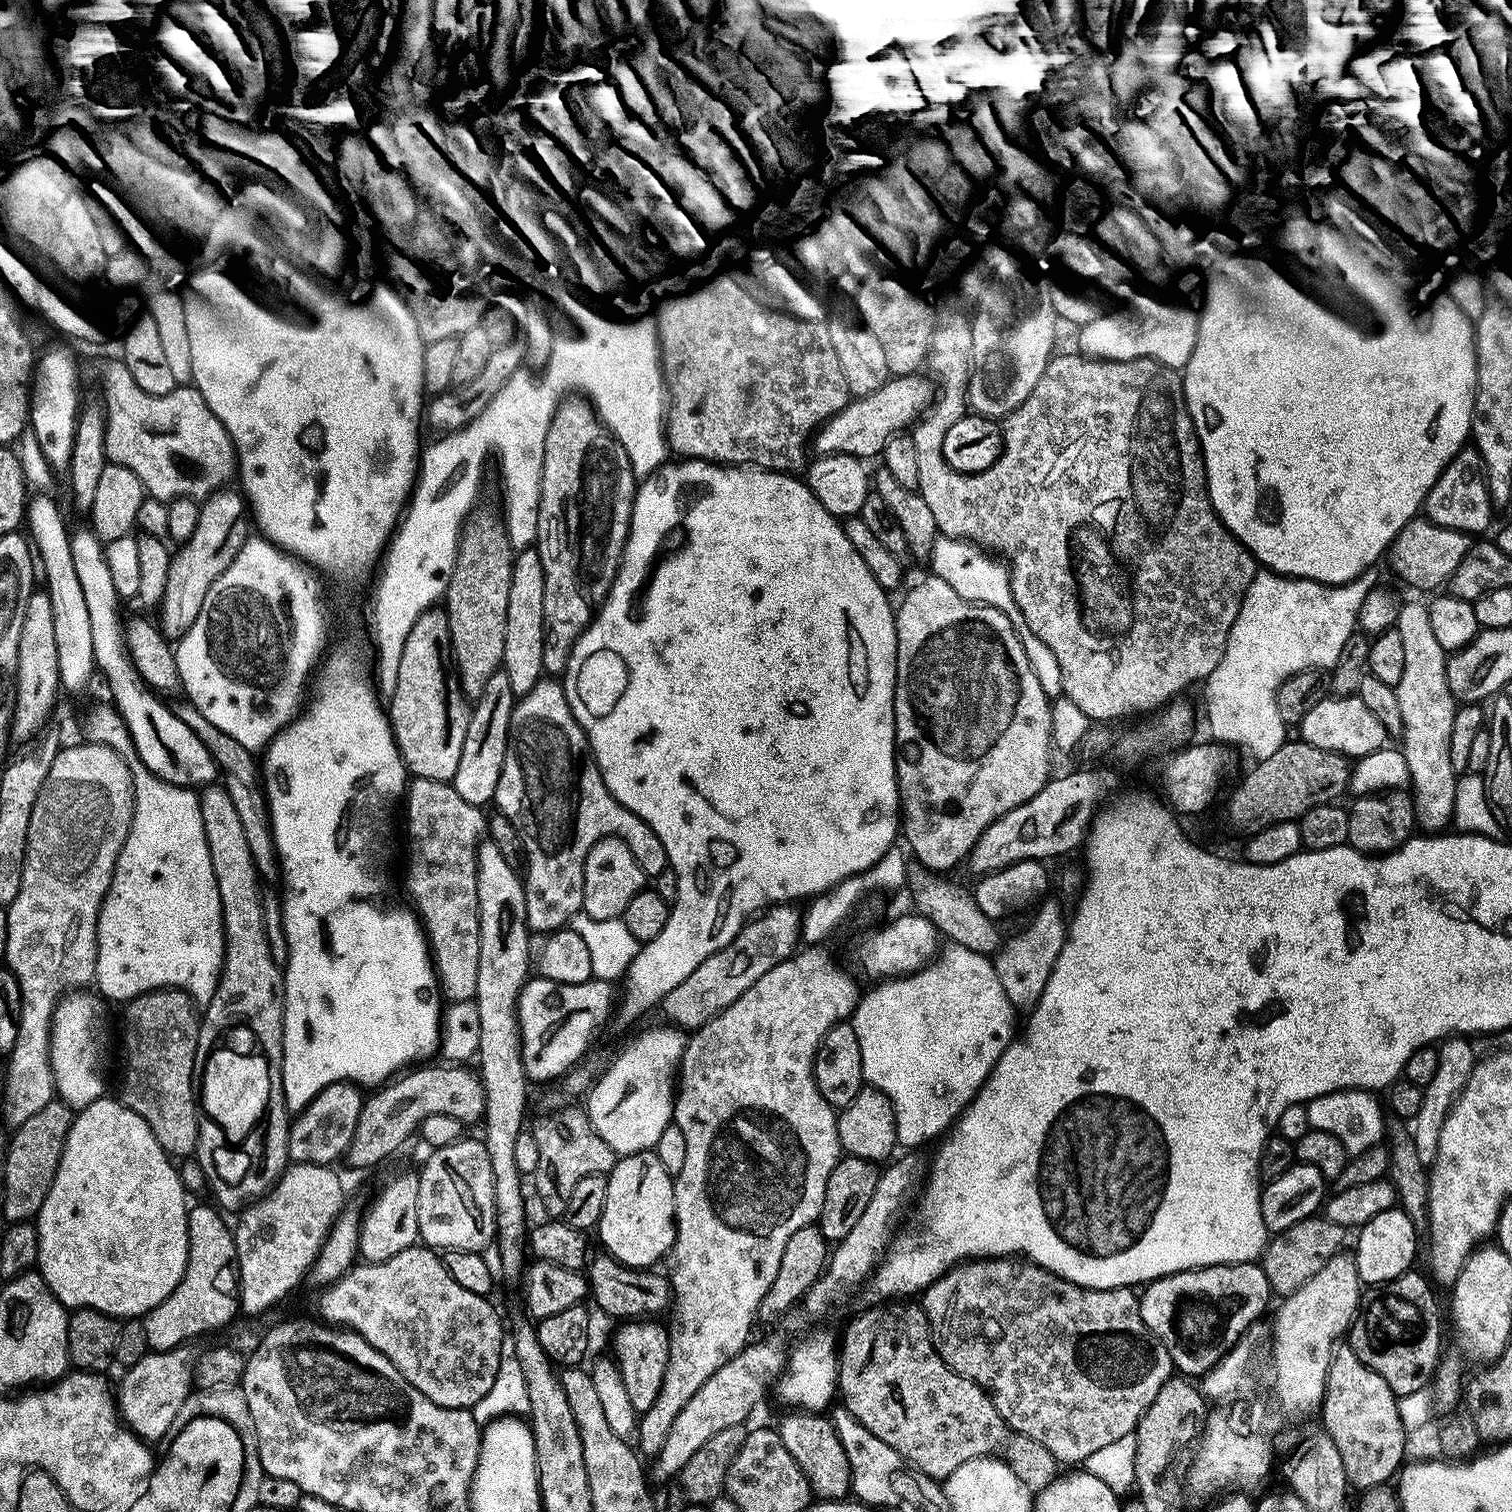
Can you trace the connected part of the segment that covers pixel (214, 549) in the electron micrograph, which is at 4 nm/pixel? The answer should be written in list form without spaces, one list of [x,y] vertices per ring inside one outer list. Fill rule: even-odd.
[[[225,490],[217,492],[200,509],[197,529],[193,536],[179,545],[172,558],[172,565],[166,582],[166,594],[158,609],[162,632],[169,641],[179,642],[198,622],[202,606],[210,603],[212,587],[223,581],[234,566],[238,554],[248,547],[248,524],[250,528],[250,509],[245,497],[239,491]]]

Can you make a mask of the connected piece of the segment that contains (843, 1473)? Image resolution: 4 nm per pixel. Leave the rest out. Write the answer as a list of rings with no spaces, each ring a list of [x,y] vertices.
[[[803,1410],[793,1411],[778,1425],[778,1431],[786,1450],[798,1462],[802,1474],[810,1482],[813,1493],[821,1501],[847,1500],[853,1495],[850,1458],[846,1458],[846,1446],[838,1438],[838,1430],[827,1415]]]

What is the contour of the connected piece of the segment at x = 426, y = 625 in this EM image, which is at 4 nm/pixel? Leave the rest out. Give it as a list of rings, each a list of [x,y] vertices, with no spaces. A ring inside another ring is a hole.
[[[447,611],[427,612],[410,630],[391,700],[392,733],[409,773],[417,780],[452,784],[462,763],[472,708],[454,667]]]

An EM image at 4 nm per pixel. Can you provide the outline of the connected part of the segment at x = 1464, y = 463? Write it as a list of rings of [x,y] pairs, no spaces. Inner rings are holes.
[[[1466,446],[1456,459],[1441,471],[1438,482],[1430,490],[1422,509],[1423,515],[1438,528],[1445,528],[1473,538],[1480,538],[1483,532],[1492,528],[1492,499],[1488,482],[1480,466],[1480,455],[1475,447]]]

